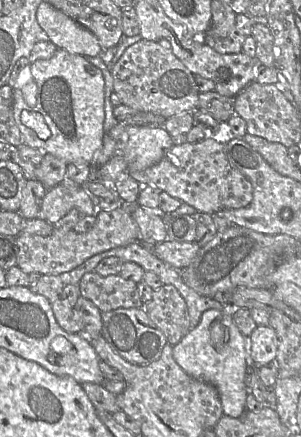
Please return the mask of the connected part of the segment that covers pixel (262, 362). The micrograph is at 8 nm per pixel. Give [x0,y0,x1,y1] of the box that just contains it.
[245,326,278,366]

